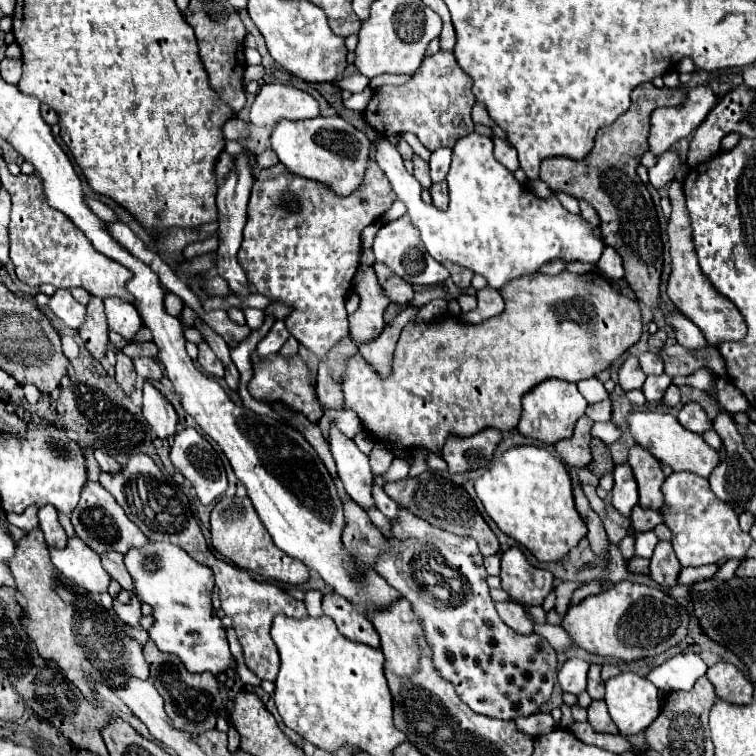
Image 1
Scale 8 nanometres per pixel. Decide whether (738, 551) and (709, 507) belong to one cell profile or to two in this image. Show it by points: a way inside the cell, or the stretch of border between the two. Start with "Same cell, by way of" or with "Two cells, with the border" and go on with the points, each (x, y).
Same cell, by way of (733, 550)

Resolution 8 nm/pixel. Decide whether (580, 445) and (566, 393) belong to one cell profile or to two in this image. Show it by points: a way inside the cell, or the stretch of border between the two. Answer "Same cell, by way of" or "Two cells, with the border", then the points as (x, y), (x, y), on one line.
Two cells, with the border (554, 444), (562, 439), (573, 437), (578, 419), (585, 414)

